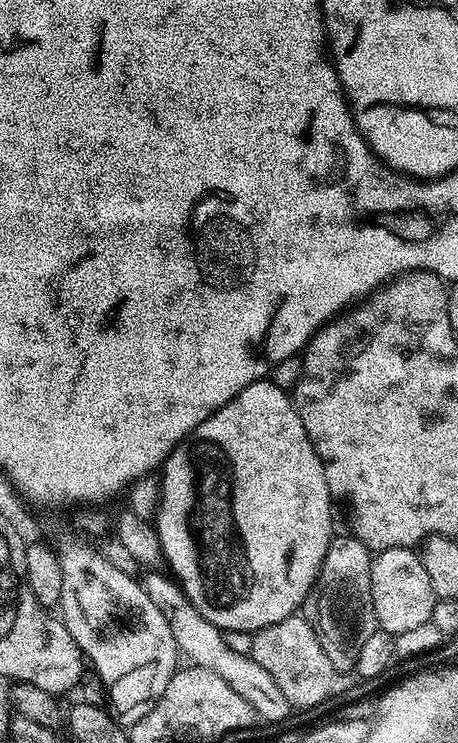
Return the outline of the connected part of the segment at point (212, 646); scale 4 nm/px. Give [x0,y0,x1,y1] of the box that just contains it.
[139,570,294,724]

